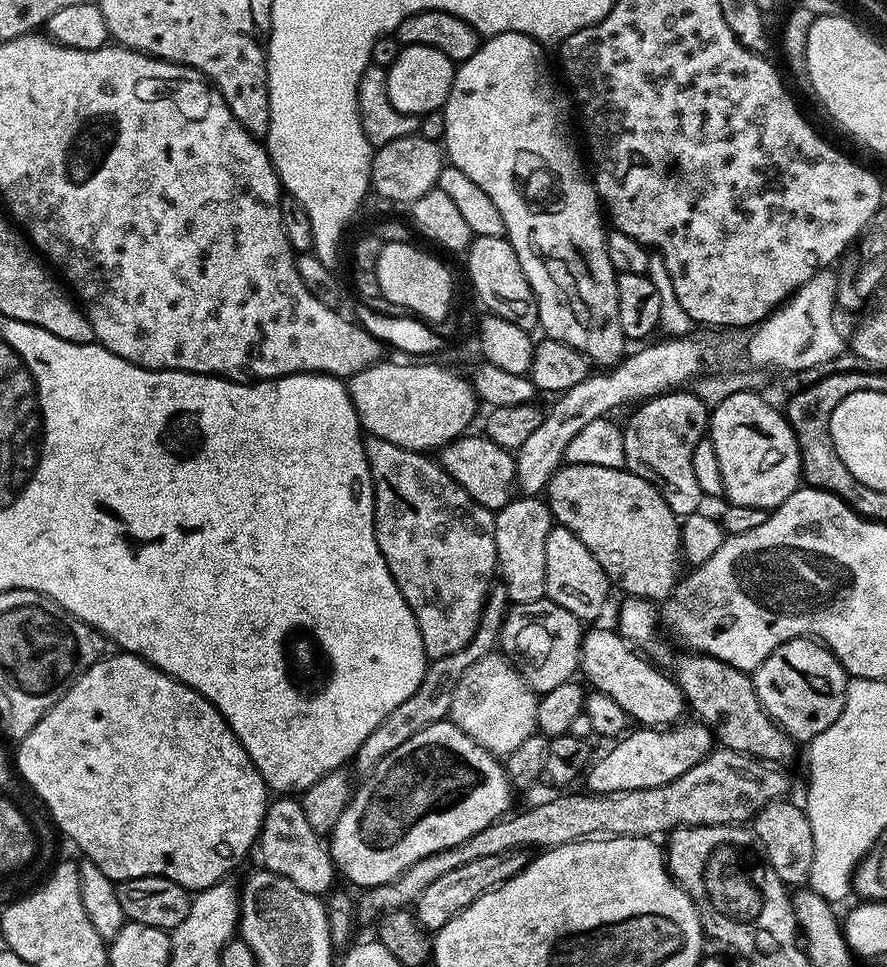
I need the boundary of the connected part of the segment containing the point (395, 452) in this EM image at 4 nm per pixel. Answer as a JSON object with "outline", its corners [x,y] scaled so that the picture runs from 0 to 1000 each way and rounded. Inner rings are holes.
{"outline":[[[416,450],[410,468],[419,491],[422,511],[422,548],[426,569],[435,577],[435,585],[453,614],[458,627],[471,643],[476,668],[484,684],[516,676],[539,651],[539,639],[550,617],[550,610],[561,592],[557,548],[559,536],[548,523],[534,519],[525,507],[486,471],[467,464],[455,464],[443,457]]]}

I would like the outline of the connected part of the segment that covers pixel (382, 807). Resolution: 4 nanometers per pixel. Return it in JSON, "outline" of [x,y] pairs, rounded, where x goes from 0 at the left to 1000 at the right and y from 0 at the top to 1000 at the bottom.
{"outline":[[[505,743],[489,747],[485,751],[480,751],[480,755],[471,755],[471,759],[458,763],[458,767],[453,767],[453,771],[449,771],[449,776],[440,776],[440,780],[435,780],[435,784],[431,784],[426,788],[426,792],[422,792],[422,796],[416,802],[409,804],[405,809],[407,811],[404,811],[398,818],[390,838],[386,838],[386,844],[381,846],[381,850],[374,856],[372,880],[374,890],[379,892],[380,903],[387,908],[389,906],[395,913],[402,914],[406,920],[444,912],[458,899],[467,896],[474,889],[479,889],[481,885],[487,885],[490,881],[506,881],[507,878],[524,873],[526,869],[534,867],[534,862],[548,858],[550,854],[558,852],[574,839],[572,836],[577,831],[577,820],[579,820],[579,814],[577,808],[573,806],[569,791],[555,779],[549,778],[543,771],[539,771],[539,767],[531,765],[521,755],[516,755],[516,751]]]}

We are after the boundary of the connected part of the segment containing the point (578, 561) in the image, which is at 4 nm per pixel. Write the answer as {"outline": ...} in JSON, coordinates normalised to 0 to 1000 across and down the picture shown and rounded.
{"outline":[[[622,545],[616,556],[614,617],[634,627],[634,631],[643,631],[643,635],[647,635],[655,643],[672,643],[685,625],[685,608],[685,596],[679,585],[674,585],[674,577],[661,569],[656,558],[636,545]]]}

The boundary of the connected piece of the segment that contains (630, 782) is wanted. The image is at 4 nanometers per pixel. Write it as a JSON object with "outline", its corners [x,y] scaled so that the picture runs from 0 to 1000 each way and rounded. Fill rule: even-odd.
{"outline":[[[776,743],[747,753],[718,752],[698,762],[682,782],[673,781],[662,799],[662,818],[701,819],[728,817],[733,813],[746,813],[760,809],[764,800],[773,800],[778,792],[787,792],[791,784],[805,777],[805,762],[800,754],[784,743]],[[777,744],[777,745],[776,745]],[[776,745],[776,746],[775,746]],[[772,748],[772,749],[771,749]]]}

